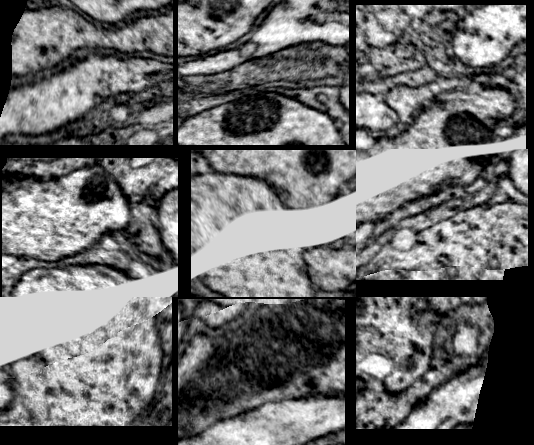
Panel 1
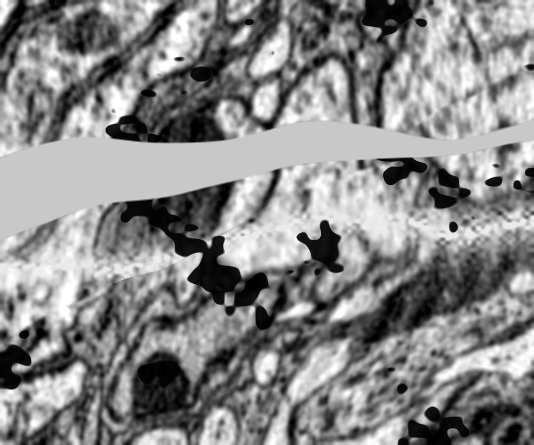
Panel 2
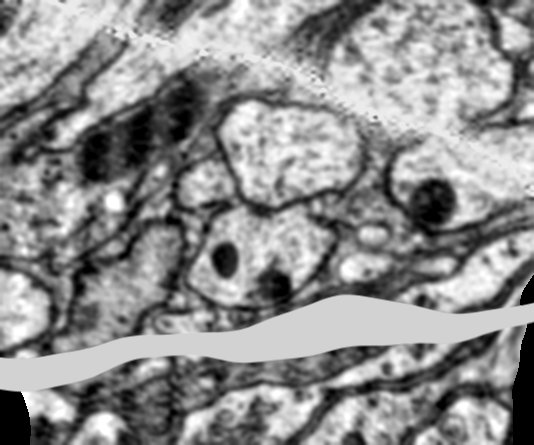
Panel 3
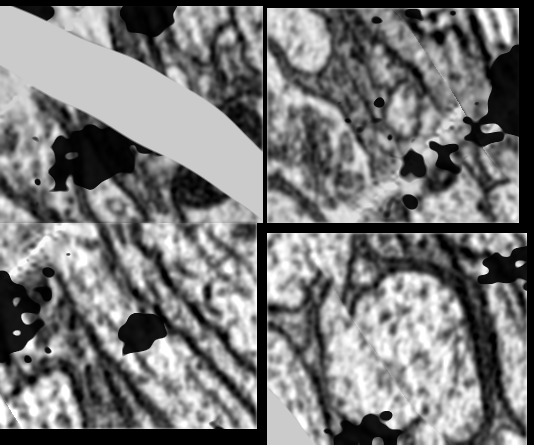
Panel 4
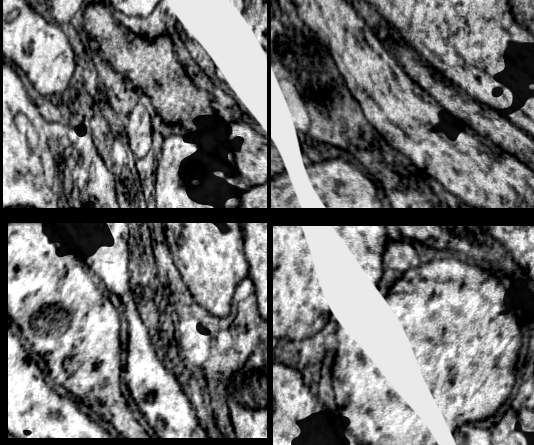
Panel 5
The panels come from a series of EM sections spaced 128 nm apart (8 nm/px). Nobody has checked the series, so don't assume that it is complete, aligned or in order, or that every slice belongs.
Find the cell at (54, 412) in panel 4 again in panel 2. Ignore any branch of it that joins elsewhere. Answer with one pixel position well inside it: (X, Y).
(355, 191)

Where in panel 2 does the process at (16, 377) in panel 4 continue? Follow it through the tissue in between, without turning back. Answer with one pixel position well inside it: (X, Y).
(350, 257)

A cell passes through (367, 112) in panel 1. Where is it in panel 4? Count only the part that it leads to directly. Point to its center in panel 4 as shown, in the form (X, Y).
(401, 117)

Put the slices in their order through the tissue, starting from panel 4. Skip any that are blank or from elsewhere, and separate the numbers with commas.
4, 5, 3, 1, 2

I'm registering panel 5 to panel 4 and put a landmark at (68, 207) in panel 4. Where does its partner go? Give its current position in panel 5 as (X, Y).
(102, 398)

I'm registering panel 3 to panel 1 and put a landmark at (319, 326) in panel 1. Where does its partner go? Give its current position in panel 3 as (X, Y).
(153, 130)

